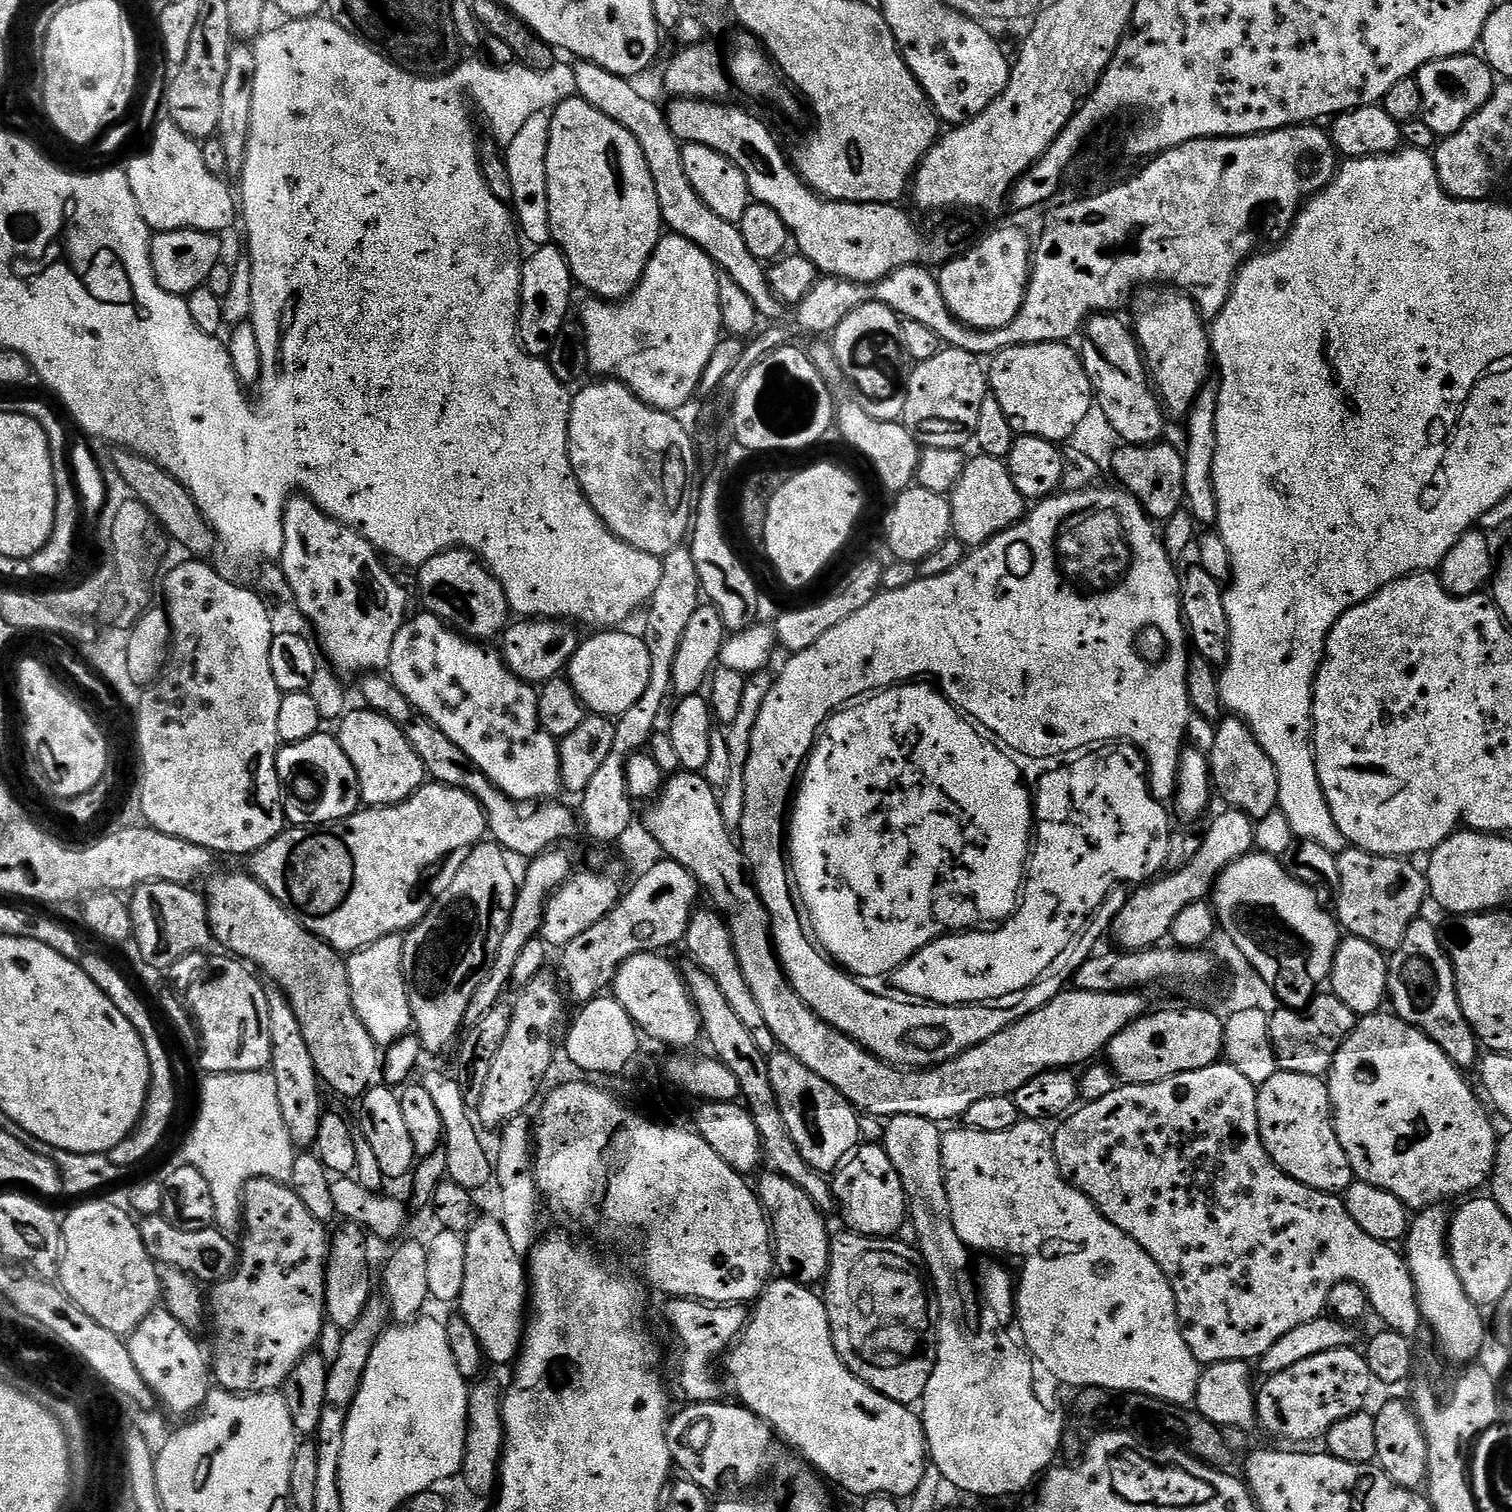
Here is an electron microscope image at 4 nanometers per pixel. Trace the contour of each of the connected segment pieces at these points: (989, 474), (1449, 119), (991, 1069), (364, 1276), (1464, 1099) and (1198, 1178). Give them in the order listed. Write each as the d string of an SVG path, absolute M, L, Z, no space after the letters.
M976 454L973 460L971 457L965 463L962 478L958 478L950 499L955 539L961 540L969 549L979 548L999 532L1005 532L1023 520L1026 515L1026 501L1018 486L1014 486L1014 478L1010 478L1007 463L983 454Z
M1476 54L1451 56L1423 64L1415 79L1421 88L1422 119L1440 138L1459 130L1488 101L1494 87L1494 73L1488 67L1488 61Z
M683 770L669 775L660 795L651 801L649 808L652 809L642 816L644 826L661 843L669 859L678 861L694 874L706 896L713 900L716 912L728 924L734 954L738 954L738 966L742 966L742 975L746 977L777 1045L798 1058L802 1066L814 1070L818 1078L830 1082L838 1094L852 1103L857 1113L881 1118L914 1114L937 1122L959 1121L981 1098L1012 1096L1038 1074L1068 1070L1076 1066L1072 1064L1084 1066L1095 1061L1099 1057L1096 1055L1099 1052L1101 1055L1122 1029L1149 1011L1147 1002L1136 990L1064 990L1016 1024L944 1064L921 1069L887 1064L857 1040L851 1040L834 1026L822 1022L822 1018L818 1018L790 986L776 956L772 920L750 879L746 857L722 820L717 789L706 782L704 775Z
M351 1222L341 1223L337 1232L333 1231L328 1246L328 1265L324 1275L324 1310L329 1321L332 1320L347 1330L362 1318L366 1302L374 1294L372 1288L372 1268L368 1265L368 1240L364 1228Z
M1381 1010L1374 1016L1357 1019L1356 1029L1348 1035L1346 1042L1338 1050L1338 1054L1332 1063L1332 1068L1326 1077L1328 1093L1332 1099L1332 1119L1336 1122L1338 1142L1342 1142L1342 1150L1346 1150L1346 1158L1352 1167L1353 1177L1361 1184L1378 1186L1382 1190L1394 1194L1394 1198L1402 1201L1409 1210L1423 1210L1433 1206L1440 1206L1448 1202L1444 1200L1452 1200L1455 1196L1465 1195L1464 1197L1467 1197L1472 1194L1467 1194L1467 1192L1472 1192L1475 1188L1482 1187L1483 1184L1485 1187L1489 1183L1492 1167L1496 1161L1498 1131L1496 1132L1491 1118L1488 1117L1489 1109L1486 1107L1485 1101L1481 1099L1478 1092L1478 1097L1476 1097L1475 1090L1468 1085L1468 1080L1464 1076L1467 1075L1427 1034L1412 1024L1407 1024L1399 1016Z
M1217 1062L1202 1070L1179 1072L1153 1084L1121 1083L1110 1094L1106 1094L1106 1098L1081 1103L1075 1111L1059 1121L1060 1129L1055 1129L1052 1145L1060 1173L1075 1184L1083 1196L1089 1196L1094 1207L1110 1223L1134 1238L1134 1242L1138 1242L1138 1246L1142 1246L1142 1250L1146 1250L1146 1254L1150 1254L1150 1258L1158 1262L1162 1274L1166 1274L1174 1290L1182 1338L1186 1338L1190 1354L1194 1354L1194 1358L1202 1366L1227 1360L1259 1361L1266 1350L1270 1350L1270 1346L1274 1346L1274 1342L1282 1338L1282 1334L1290 1334L1294 1326L1302 1326L1302 1322L1310 1322L1325 1315L1330 1290L1334 1290L1334 1286L1342 1282L1354 1282L1362 1286L1368 1295L1371 1311L1377 1312L1388 1323L1385 1325L1391 1331L1400 1332L1409 1338L1415 1337L1415 1332L1422 1328L1422 1317L1407 1259L1399 1251L1396 1253L1397 1249L1393 1245L1370 1238L1370 1234L1366 1234L1366 1230L1362 1230L1362 1226L1358 1226L1358 1222L1350 1218L1339 1195L1319 1192L1290 1178L1272 1161L1260 1137L1257 1091L1257 1085L1252 1084L1250 1078L1244 1077L1227 1062Z

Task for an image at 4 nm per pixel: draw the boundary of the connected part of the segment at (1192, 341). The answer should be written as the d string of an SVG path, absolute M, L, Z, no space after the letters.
M1171 286L1149 287L1135 297L1134 308L1135 304L1134 335L1144 353L1144 362L1156 395L1169 417L1187 417L1209 379L1210 332L1205 317L1200 315L1200 309L1191 296Z

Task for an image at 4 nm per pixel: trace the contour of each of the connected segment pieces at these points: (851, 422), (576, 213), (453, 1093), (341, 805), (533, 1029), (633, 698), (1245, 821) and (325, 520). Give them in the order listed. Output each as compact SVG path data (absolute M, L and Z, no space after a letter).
M848 400L834 412L834 424L840 427L840 436L856 452L861 452L872 463L876 476L892 491L892 494L905 492L916 484L918 462L922 445L900 420L879 420L866 414L863 403Z
M572 96L561 104L557 104L555 108L551 109L550 115L552 121L550 122L550 142L546 150L546 190L550 202L551 243L557 244L564 251L563 263L567 264L569 272L572 273L573 281L579 287L581 284L586 291L592 292L588 294L593 297L609 302L619 302L640 285L646 266L650 262L662 235L658 194L654 190L654 178L650 178L650 166L646 166L642 146L638 146L638 142L634 138L634 134L630 134L630 130L618 126L618 122L614 122L614 118L606 118L606 114L602 114L602 110L594 110L594 106L590 106L590 102L580 99L579 96Z
M430 1070L421 1077L421 1084L429 1091L433 1103L437 1104L438 1114L442 1117L444 1126L444 1152L447 1158L449 1179L471 1192L489 1184L494 1178L494 1164L488 1156L478 1134L479 1129L473 1120L471 1111L465 1099L462 1098L461 1087L453 1075L444 1074L440 1070Z
M321 730L302 742L281 747L276 753L276 769L284 801L284 818L292 826L335 824L361 811L358 774L346 758L339 739Z
M539 972L519 993L520 998L513 1001L510 1029L499 1044L476 1109L477 1121L483 1129L501 1129L511 1118L523 1115L540 1086L540 1080L552 1064L556 1040L564 1030L562 1024L566 998L557 975L550 972Z
M600 630L592 637L581 639L566 669L566 679L574 686L578 698L589 713L609 718L622 717L646 691L650 681L650 653L639 635L631 636L624 630Z
M1225 807L1212 820L1208 833L1203 833L1201 849L1184 869L1169 872L1137 887L1136 892L1124 904L1124 909L1116 916L1112 924L1112 936L1119 947L1124 950L1155 948L1160 940L1169 935L1174 926L1174 918L1182 914L1182 910L1191 904L1201 903L1211 893L1217 877L1226 866L1233 864L1238 858L1247 856L1254 848L1254 820L1234 807Z
M296 494L293 495L292 499L289 500L288 505L284 507L284 545L282 546L282 554L280 555L278 564L279 567L283 568L284 570L284 577L286 578L286 582L288 583L287 591L289 593L292 592L292 596L294 599L296 599L296 608L298 611L301 612L302 615L305 616L306 619L309 620L310 623L312 623L312 628L314 631L316 631L315 639L318 641L320 639L319 647L322 649L324 647L324 652L326 655L328 655L327 663L331 665L335 671L341 673L341 674L347 674L347 672L360 672L359 674L376 674L379 673L381 670L387 669L388 667L388 659L390 658L390 650L394 646L394 638L398 634L398 630L401 628L401 626L404 625L404 621L406 619L406 613L404 611L408 608L408 596L406 593L404 593L404 588L402 585L399 584L398 581L395 580L394 577L391 576L390 573L388 573L388 568L386 565L383 564L385 561L382 559L381 553L377 552L376 547L374 547L373 544L369 542L369 540L366 539L366 537L360 535L359 531L355 528L347 528L346 525L338 523L334 518L330 518L326 513L321 510L320 508L316 507L316 503L313 502L310 497L303 495L303 494Z

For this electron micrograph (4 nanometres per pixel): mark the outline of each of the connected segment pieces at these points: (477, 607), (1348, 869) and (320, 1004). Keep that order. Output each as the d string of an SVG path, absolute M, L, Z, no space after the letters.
M447 548L442 554L430 558L430 562L421 564L418 575L420 600L424 603L421 605L461 636L477 642L492 642L508 627L510 609L506 594L476 553L467 548Z
M1347 847L1336 856L1338 862L1338 878L1340 893L1334 905L1334 915L1343 931L1349 936L1366 938L1374 946L1378 946L1386 954L1391 954L1402 946L1402 938L1406 938L1406 930L1421 915L1424 899L1429 899L1428 882L1423 871L1415 868L1413 861L1398 856L1375 856L1363 852L1360 848Z
M247 871L215 876L207 881L206 891L213 937L221 940L229 953L264 971L267 979L281 988L302 1026L321 1081L340 1096L363 1096L381 1071L382 1056L354 1010L348 965L341 953L309 932Z

